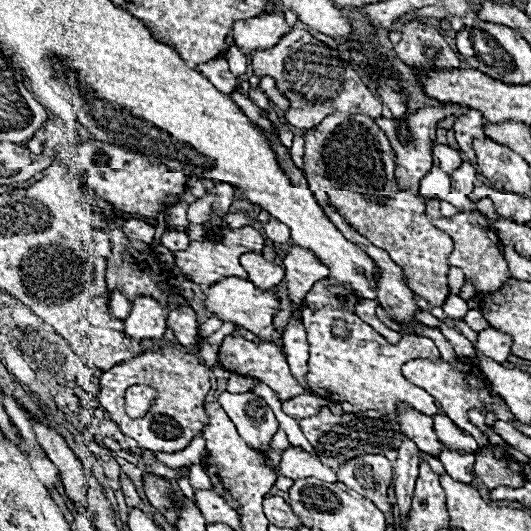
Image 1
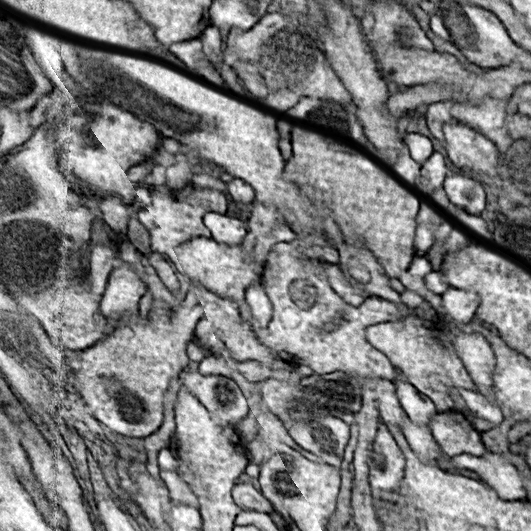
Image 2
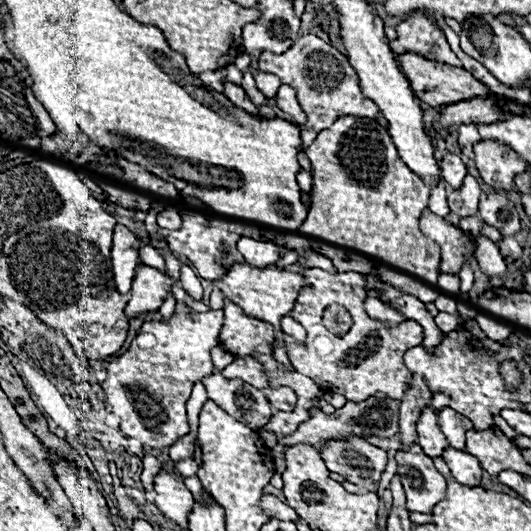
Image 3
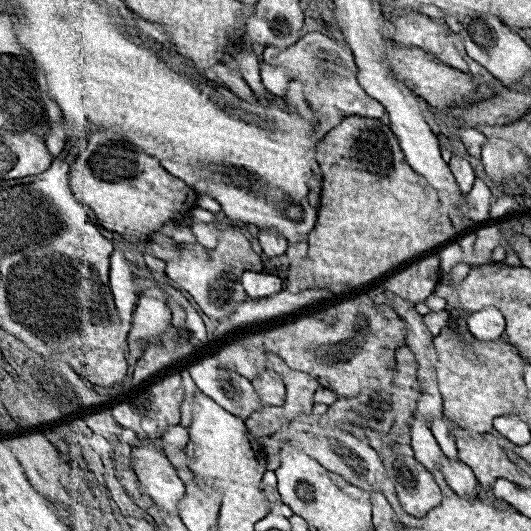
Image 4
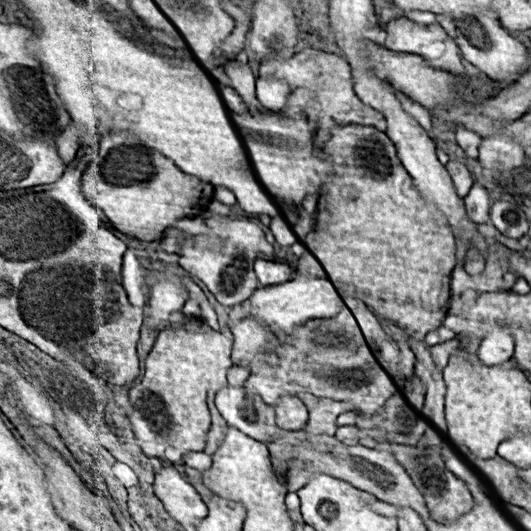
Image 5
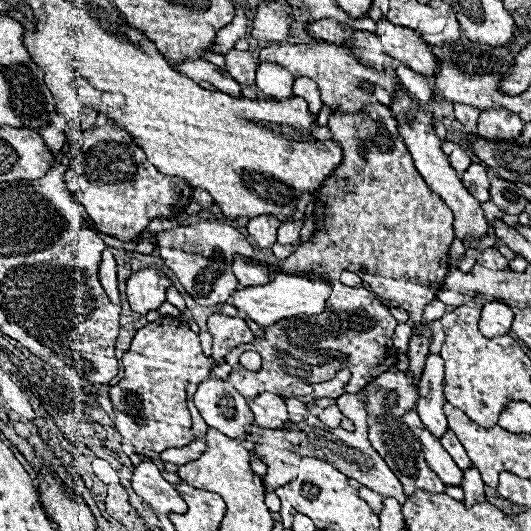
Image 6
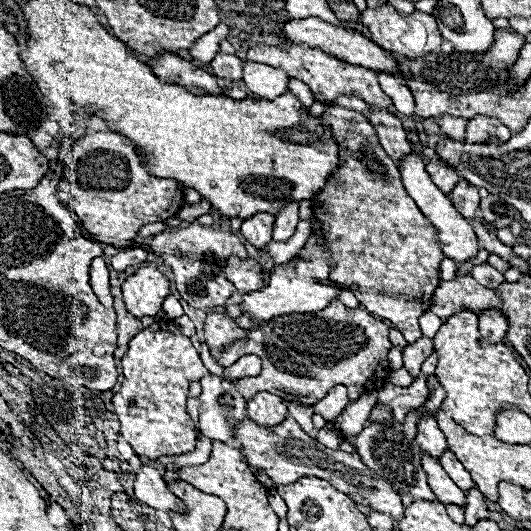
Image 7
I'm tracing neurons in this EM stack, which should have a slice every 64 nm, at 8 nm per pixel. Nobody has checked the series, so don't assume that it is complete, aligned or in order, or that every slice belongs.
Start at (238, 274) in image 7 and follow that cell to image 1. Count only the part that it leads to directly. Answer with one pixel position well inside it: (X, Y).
(267, 275)

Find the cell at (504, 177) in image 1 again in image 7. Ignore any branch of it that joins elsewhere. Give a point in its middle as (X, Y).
(481, 129)

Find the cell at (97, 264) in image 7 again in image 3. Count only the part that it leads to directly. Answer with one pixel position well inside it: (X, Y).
(125, 252)

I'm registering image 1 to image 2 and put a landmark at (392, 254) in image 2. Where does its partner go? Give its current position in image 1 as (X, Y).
(428, 291)

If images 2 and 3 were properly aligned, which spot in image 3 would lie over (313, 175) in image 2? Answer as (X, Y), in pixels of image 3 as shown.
(335, 223)

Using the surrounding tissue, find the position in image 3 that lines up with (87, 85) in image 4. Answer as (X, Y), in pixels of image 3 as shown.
(80, 90)

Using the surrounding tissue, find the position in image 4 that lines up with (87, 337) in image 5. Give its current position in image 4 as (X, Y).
(74, 337)

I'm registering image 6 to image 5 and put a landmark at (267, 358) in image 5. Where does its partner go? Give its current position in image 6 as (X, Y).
(247, 358)

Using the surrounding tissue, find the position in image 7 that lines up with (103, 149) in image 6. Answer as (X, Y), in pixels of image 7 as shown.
(94, 156)

